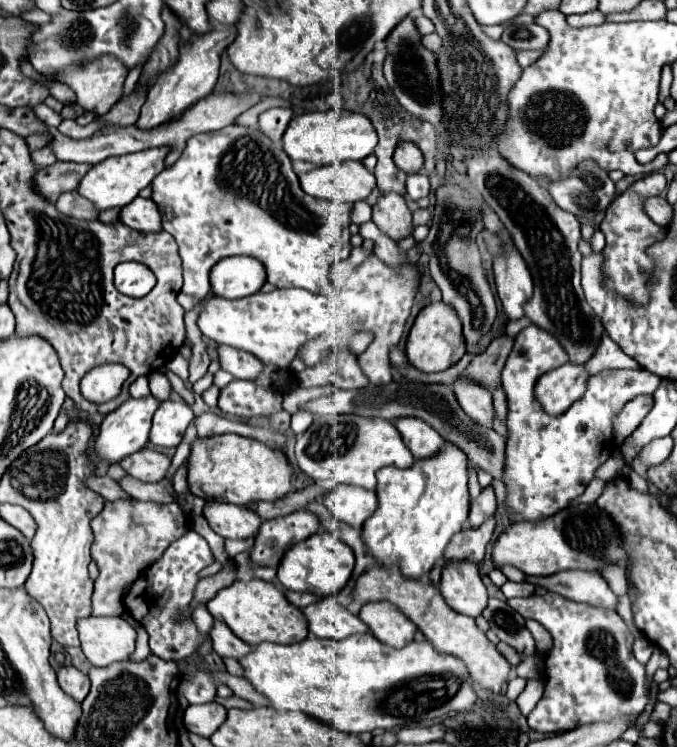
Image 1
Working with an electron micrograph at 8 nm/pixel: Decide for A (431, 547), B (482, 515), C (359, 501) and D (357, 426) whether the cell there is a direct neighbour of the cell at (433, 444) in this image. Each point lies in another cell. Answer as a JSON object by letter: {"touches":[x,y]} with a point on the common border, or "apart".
{"A":{"touches":[433,456]},"B":"apart","C":"apart","D":{"touches":[404,440]}}

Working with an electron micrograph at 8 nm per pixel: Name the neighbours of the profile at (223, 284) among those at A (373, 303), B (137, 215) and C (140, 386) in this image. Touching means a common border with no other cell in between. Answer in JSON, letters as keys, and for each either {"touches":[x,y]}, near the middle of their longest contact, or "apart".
{"A":{"touches":[235,256]},"B":"apart","C":"apart"}

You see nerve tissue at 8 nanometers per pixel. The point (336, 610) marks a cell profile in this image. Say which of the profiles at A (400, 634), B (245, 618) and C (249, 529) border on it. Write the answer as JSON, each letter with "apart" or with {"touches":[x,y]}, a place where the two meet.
{"A":{"touches":[362,621]},"B":{"touches":[306,618]},"C":"apart"}

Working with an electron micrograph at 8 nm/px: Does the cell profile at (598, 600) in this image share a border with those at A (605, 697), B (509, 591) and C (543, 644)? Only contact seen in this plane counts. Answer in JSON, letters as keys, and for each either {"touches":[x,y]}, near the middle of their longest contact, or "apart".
{"A":{"touches":[580,601]},"B":{"touches":[530,583]},"C":"apart"}

